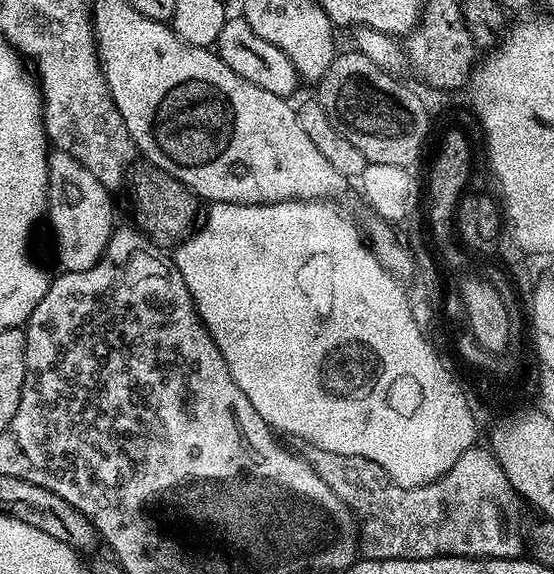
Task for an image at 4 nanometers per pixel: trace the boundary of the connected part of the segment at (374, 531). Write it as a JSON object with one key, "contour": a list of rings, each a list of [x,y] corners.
{"contour":[[[308,444],[303,447],[302,457],[305,462],[308,462],[312,466],[312,471],[316,473],[322,481],[326,484],[326,488],[330,488],[330,492],[334,492],[334,496],[338,496],[338,500],[342,504],[348,506],[351,511],[355,525],[358,527],[358,550],[364,558],[518,558],[521,557],[523,548],[526,546],[526,538],[520,535],[520,526],[516,522],[504,522],[504,510],[511,508],[515,502],[518,502],[518,495],[513,490],[510,480],[506,476],[506,472],[501,468],[499,462],[496,460],[495,454],[491,449],[484,448],[479,450],[479,445],[474,444],[466,452],[462,452],[462,456],[458,456],[460,463],[456,466],[455,470],[452,470],[452,474],[449,474],[440,485],[437,486],[398,486],[391,481],[383,480],[379,482],[375,478],[377,475],[374,473],[374,467],[371,462],[364,461],[363,458],[358,456],[342,456],[340,451],[333,450],[331,448],[323,450],[317,446]]]}

